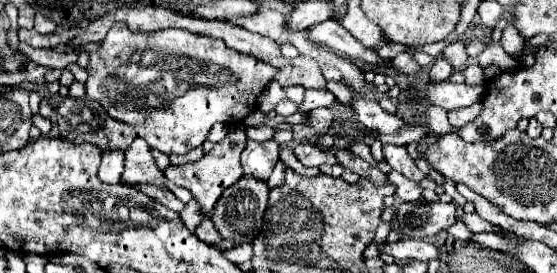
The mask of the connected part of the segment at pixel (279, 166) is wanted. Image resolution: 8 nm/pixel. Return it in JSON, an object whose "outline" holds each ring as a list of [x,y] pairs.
{"outline":[[[279,160],[279,162],[275,164],[275,168],[273,168],[273,174],[271,174],[269,180],[267,180],[269,188],[277,188],[277,186],[281,186],[281,182],[283,182],[283,170],[285,170],[285,164]]]}

